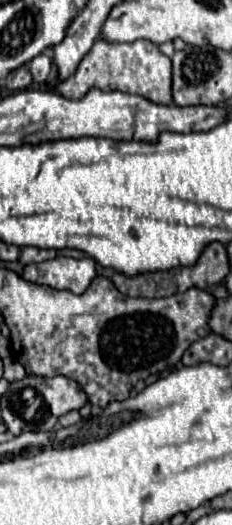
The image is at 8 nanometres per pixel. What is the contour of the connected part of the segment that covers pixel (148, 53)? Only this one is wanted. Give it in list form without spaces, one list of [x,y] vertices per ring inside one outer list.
[[[99,36],[93,44],[93,48],[83,56],[73,76],[67,80],[51,80],[49,90],[57,90],[65,98],[81,98],[89,88],[99,88],[105,92],[119,90],[127,94],[143,96],[155,104],[171,104],[171,60],[159,50],[157,44],[149,40],[135,40],[129,44],[117,44],[107,42],[103,36]]]

